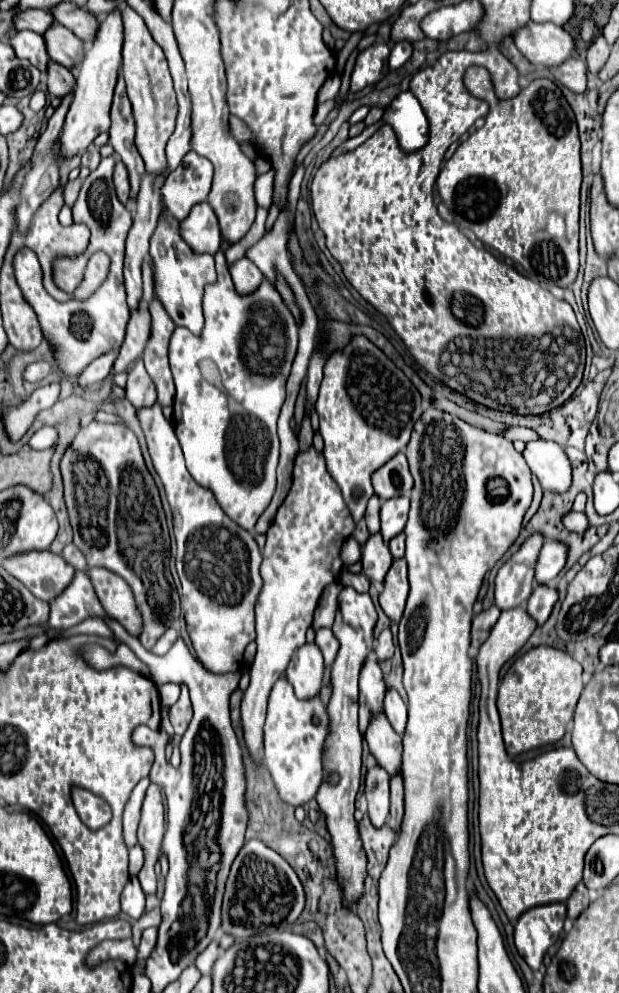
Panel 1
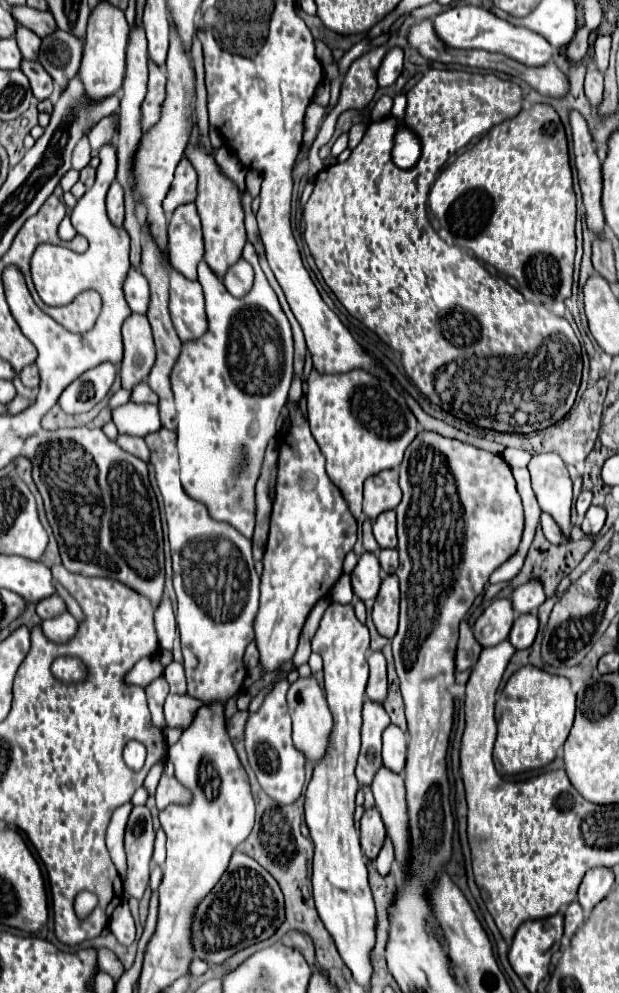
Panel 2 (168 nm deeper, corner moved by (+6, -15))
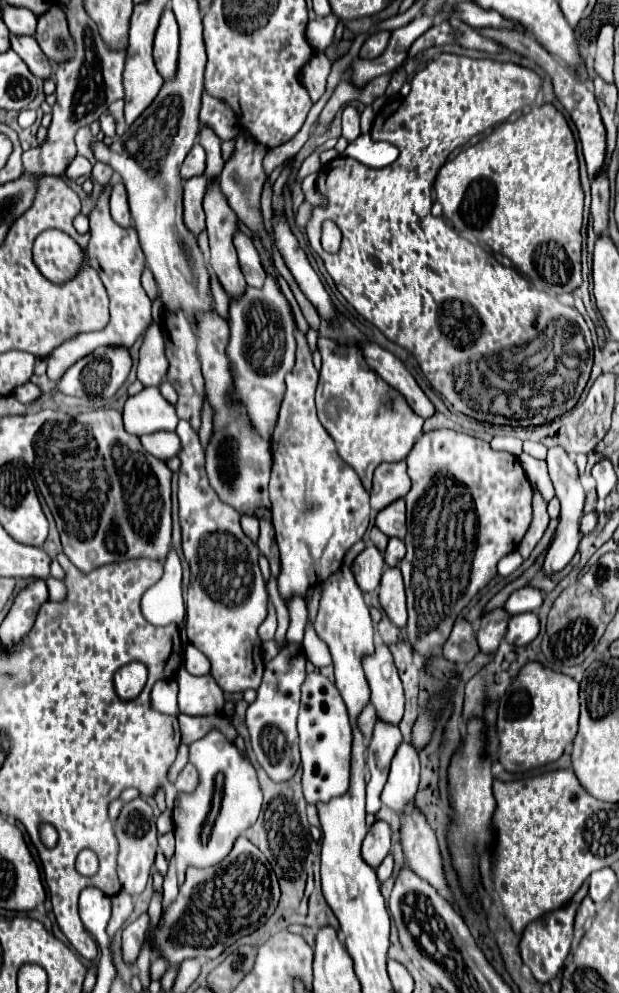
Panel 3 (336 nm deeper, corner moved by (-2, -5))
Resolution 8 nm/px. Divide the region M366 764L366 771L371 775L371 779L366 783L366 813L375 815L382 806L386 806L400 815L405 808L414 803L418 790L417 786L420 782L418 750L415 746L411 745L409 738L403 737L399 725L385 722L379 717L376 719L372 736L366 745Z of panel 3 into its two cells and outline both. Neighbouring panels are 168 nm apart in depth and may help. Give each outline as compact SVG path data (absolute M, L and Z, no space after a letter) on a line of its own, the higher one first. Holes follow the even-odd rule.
M377 718L370 741L366 745L367 772L371 779L366 783L366 813L376 814L381 809L381 792L390 772L396 747L404 739L399 725Z
M404 738L391 761L388 780L380 795L382 805L400 815L414 803L420 782L419 770L418 750L411 745L409 738Z

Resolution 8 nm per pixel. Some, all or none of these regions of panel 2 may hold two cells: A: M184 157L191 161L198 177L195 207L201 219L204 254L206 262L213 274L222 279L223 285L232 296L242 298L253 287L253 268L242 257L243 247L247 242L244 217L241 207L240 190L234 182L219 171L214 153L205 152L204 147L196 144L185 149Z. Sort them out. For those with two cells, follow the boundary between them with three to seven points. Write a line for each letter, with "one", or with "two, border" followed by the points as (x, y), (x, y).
A: two, border (242, 257), (226, 270), (222, 278)

